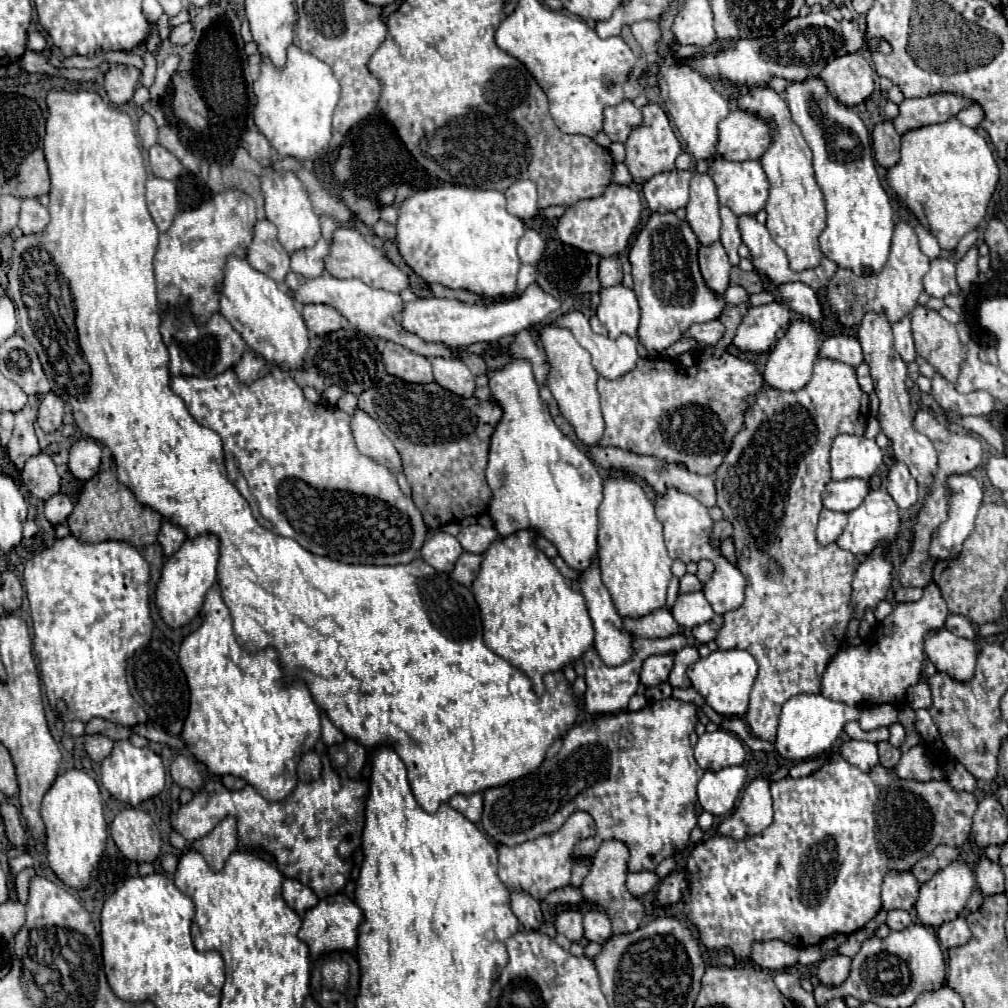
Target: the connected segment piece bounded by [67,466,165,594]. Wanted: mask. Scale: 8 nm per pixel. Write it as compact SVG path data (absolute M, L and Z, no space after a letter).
M111 466L109 472L101 472L85 482L83 492L75 504L75 510L67 518L67 524L71 528L71 534L83 542L123 540L123 542L133 544L145 556L145 560L151 564L151 592L155 594L157 582L161 578L161 568L165 562L161 544L157 542L157 532L161 528L161 520L163 520L163 516L157 510L147 508L135 500L133 492L115 478L113 466Z

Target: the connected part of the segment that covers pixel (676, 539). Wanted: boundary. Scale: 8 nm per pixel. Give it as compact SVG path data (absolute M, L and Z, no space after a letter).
M671 488L665 496L657 496L655 512L663 524L665 546L667 546L667 552L673 560L675 558L681 560L681 556L683 556L685 562L691 562L691 554L721 554L715 548L715 544L709 542L709 532L713 528L713 522L709 518L709 510L701 502L697 502L693 496Z

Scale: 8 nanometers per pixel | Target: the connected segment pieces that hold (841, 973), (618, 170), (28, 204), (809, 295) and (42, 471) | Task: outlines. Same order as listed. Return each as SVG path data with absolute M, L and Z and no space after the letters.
M829 954L819 962L815 976L825 986L841 986L849 976L849 968L851 968L851 958L841 954Z
M615 164L615 170L613 170L613 182L617 184L631 184L631 174L627 170L625 164Z
M23 200L21 202L21 214L19 214L19 228L23 234L39 234L45 230L49 222L49 212L45 206L41 206L37 200Z
M791 282L791 284L781 284L777 292L779 292L777 294L779 302L787 304L791 310L799 312L809 320L823 320L823 310L821 310L817 290L801 282Z
M39 452L25 462L21 480L27 490L39 500L49 500L53 494L59 492L59 474L55 470L55 462L45 452Z

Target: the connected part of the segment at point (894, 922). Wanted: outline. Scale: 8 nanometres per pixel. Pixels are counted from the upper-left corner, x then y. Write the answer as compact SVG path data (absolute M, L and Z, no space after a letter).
M893 910L887 914L887 926L891 930L903 930L911 924L911 916L909 912L903 912L903 910Z

